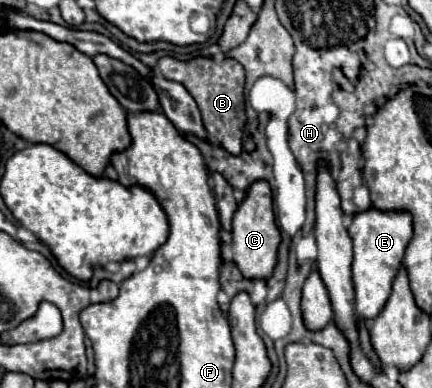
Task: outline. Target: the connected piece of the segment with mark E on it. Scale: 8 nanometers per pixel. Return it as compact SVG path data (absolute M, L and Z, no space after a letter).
M375 207L361 211L353 217L349 227L349 237L353 241L353 283L355 283L355 311L361 321L375 319L385 307L391 285L399 267L403 263L405 249L413 237L413 225L409 213L403 211L377 211Z

